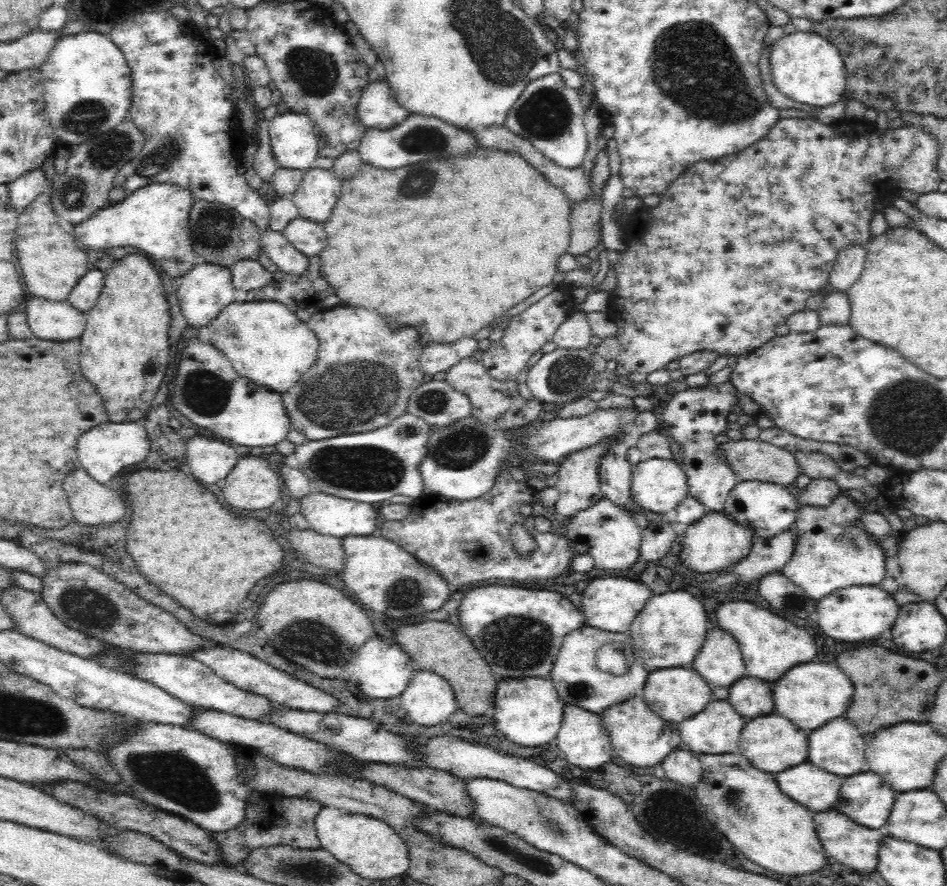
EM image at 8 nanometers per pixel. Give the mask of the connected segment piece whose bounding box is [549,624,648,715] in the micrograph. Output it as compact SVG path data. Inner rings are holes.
M585 624L578 630L573 630L564 638L564 644L554 660L549 677L556 687L558 696L567 704L589 710L594 714L601 714L602 710L610 708L616 702L624 702L626 698L634 694L642 694L644 682L648 672L644 670L642 662L635 656L633 664L627 673L613 675L598 668L596 654L605 644L617 643L619 645L632 646L633 641L627 633L606 633L598 628Z

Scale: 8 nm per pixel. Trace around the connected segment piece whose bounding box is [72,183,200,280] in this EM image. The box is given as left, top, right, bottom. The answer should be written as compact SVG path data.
M154 183L134 190L118 203L111 203L84 222L72 224L74 242L80 242L82 250L105 251L111 248L136 248L137 252L156 262L168 276L184 276L200 262L190 242L188 212L192 206L190 191L176 185Z

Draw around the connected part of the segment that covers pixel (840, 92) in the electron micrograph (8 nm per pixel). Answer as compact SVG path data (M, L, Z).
M794 32L771 46L770 73L774 87L788 98L808 106L830 106L844 99L847 62L826 38L814 32Z

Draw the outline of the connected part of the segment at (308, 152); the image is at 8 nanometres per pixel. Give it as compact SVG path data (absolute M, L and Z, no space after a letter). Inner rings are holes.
M287 111L267 122L272 155L279 167L307 171L318 158L318 137L306 115Z

